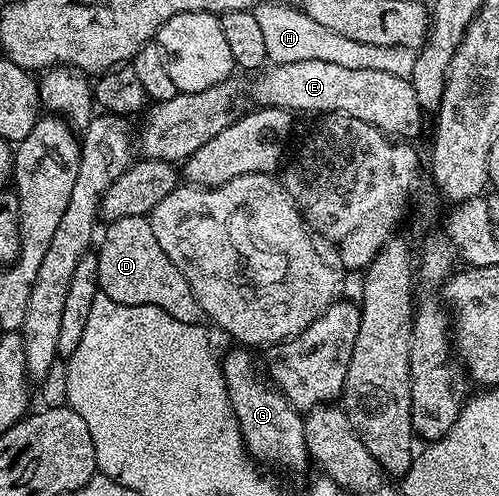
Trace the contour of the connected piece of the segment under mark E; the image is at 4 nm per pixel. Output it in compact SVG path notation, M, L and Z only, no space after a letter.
M304 61L303 63L270 64L256 74L257 82L253 85L253 97L256 104L271 109L287 109L294 114L317 113L328 115L342 113L355 119L363 119L363 123L371 123L376 129L383 130L394 139L413 139L421 133L421 116L423 110L413 90L412 80L396 77L387 71L374 69L356 69L355 67L339 67L337 63L322 61Z

